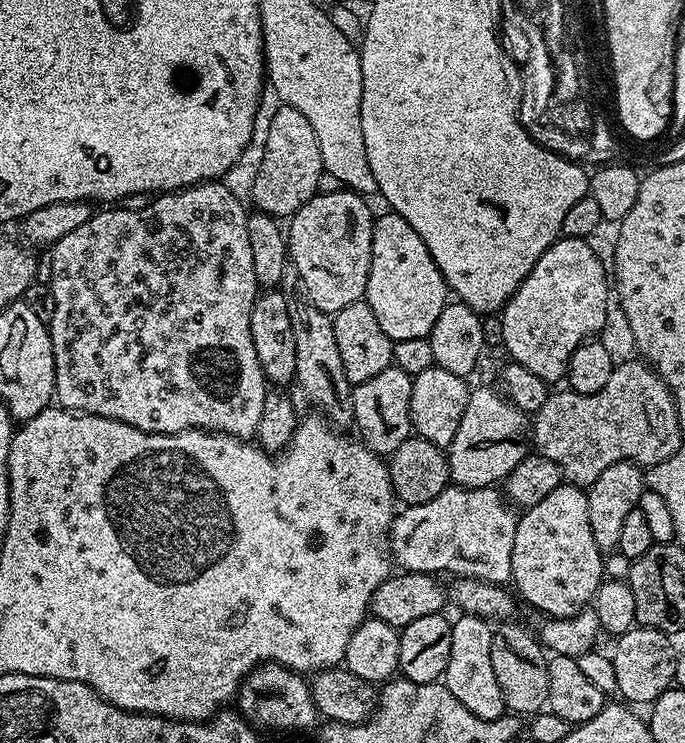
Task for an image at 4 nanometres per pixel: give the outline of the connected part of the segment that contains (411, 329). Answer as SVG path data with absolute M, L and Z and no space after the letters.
M388 210L385 213L385 216L377 215L374 220L370 274L364 299L368 301L370 310L374 310L378 326L386 330L393 342L426 338L434 322L438 322L438 314L442 314L444 305L449 303L450 289L414 226L410 226L410 222L397 212Z

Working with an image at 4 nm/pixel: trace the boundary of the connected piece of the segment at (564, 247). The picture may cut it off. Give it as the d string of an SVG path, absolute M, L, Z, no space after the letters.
M561 235L538 258L534 270L520 283L511 300L499 313L500 336L504 339L504 348L517 364L526 366L526 370L538 374L538 378L549 382L563 381L568 374L568 363L585 342L599 337L604 323L608 320L608 296L610 300L610 276L604 273L604 264L600 256L588 245L587 239L579 236Z

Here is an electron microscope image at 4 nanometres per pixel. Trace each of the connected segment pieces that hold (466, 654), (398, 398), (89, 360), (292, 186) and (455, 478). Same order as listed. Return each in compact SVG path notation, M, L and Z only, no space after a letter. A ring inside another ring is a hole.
M460 614L452 620L450 634L450 662L446 666L442 682L474 714L483 720L496 720L505 715L502 690L498 690L498 678L494 678L494 665L490 662L490 642L493 625L483 616ZM458 617L458 618L457 618Z
M393 366L382 370L382 374L374 374L374 378L355 385L352 389L352 419L355 431L360 431L359 439L371 452L381 458L391 457L392 452L398 450L398 446L402 446L402 442L406 442L408 437L413 435L412 419L410 418L412 382L413 377L408 376L406 370Z
M205 182L194 184L191 188L182 188L179 192L166 192L149 199L145 208L124 208L128 206L112 206L109 212L97 211L78 230L71 230L70 234L51 245L52 252L52 277L50 283L54 294L54 318L50 325L52 334L52 349L54 350L54 366L56 367L56 395L55 403L59 407L68 409L69 412L85 412L91 416L114 418L118 422L126 422L134 426L139 432L153 432L154 434L174 434L175 432L189 432L192 428L199 428L205 432L224 432L228 436L237 436L239 440L251 441L258 430L258 418L262 418L262 402L266 391L264 372L254 350L254 338L250 338L250 314L258 295L258 285L254 278L254 257L250 251L250 234L246 234L248 212L243 208L241 197L235 196L222 182Z
M281 104L274 118L270 119L265 157L254 179L250 197L251 207L268 216L291 218L310 198L320 192L319 179L325 170L322 153L318 151L318 137L310 127L310 121L294 106Z
M474 388L468 395L454 442L446 450L449 479L457 487L474 489L501 483L527 455L529 428L529 415L497 389Z

